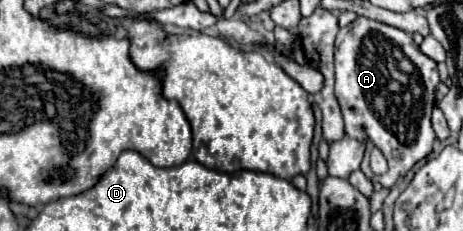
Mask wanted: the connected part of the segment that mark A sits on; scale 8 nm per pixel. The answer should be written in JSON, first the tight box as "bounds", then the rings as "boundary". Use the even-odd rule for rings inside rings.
{"bounds":[335,17,439,189],"boundary":[[[357,17],[351,25],[343,27],[335,39],[335,97],[343,111],[345,135],[365,141],[365,157],[361,163],[361,171],[373,183],[381,183],[385,189],[391,189],[399,177],[403,177],[417,161],[427,157],[437,141],[431,129],[431,109],[435,105],[435,87],[439,83],[437,63],[421,53],[419,45],[415,45],[413,37],[397,27],[371,21],[367,17]],[[371,147],[379,147],[389,161],[389,171],[385,175],[373,175],[369,167]],[[393,151],[401,151],[401,157],[393,157]]]}

